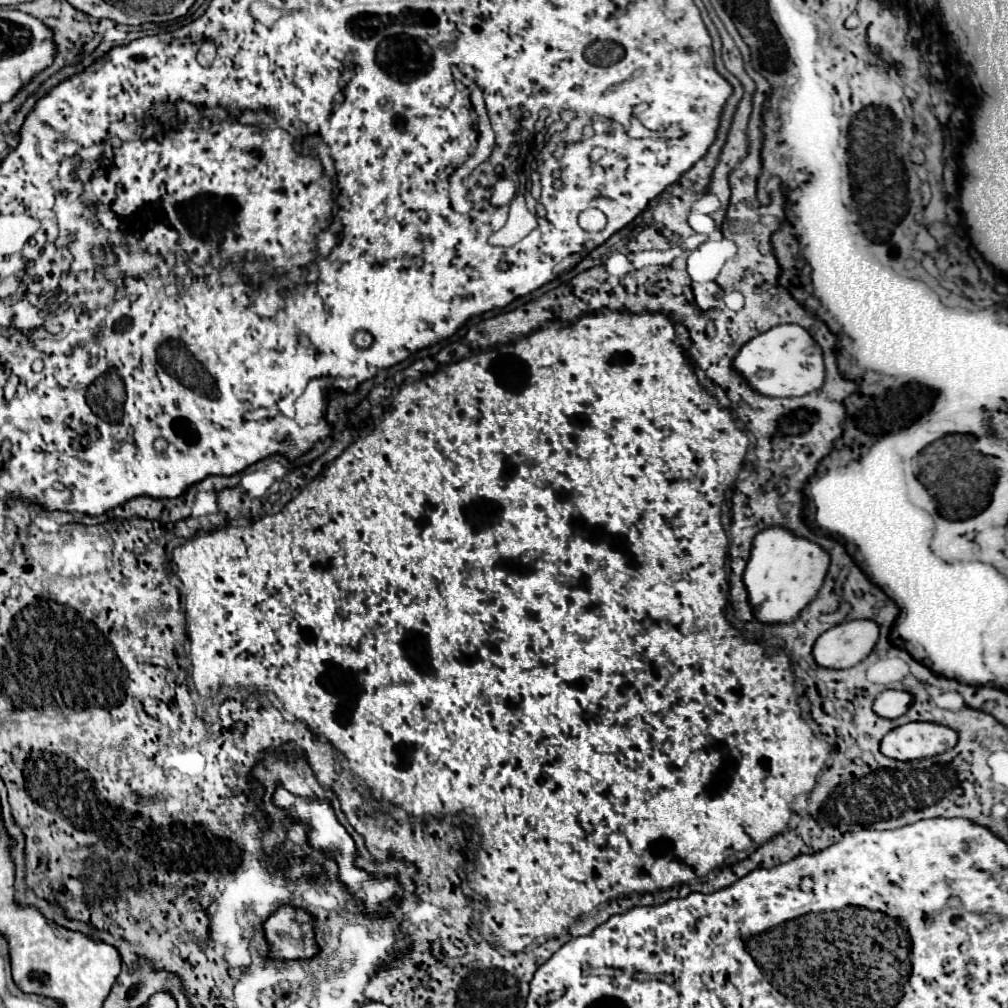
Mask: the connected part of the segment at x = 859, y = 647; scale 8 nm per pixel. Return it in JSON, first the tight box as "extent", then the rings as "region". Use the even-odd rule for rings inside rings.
{"extent":[813,620,879,668],"region":[[[871,620],[841,622],[817,638],[813,658],[821,668],[851,668],[869,656],[877,638],[879,628]]]}

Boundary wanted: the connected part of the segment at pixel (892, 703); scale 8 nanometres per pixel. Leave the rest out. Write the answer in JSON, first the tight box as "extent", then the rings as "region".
{"extent":[873,690,911,720],"region":[[[885,690],[881,692],[875,702],[873,702],[873,712],[879,716],[879,718],[885,718],[885,720],[895,720],[899,718],[901,714],[907,712],[911,704],[911,694],[907,692],[901,692],[901,690]]]}

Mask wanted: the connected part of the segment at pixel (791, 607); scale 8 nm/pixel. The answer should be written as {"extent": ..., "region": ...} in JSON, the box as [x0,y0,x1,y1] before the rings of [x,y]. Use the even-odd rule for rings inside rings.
{"extent":[743,528,829,624],"region":[[[765,528],[755,536],[743,584],[753,616],[763,624],[789,624],[817,596],[829,568],[829,556],[817,544],[791,536],[785,528]]]}

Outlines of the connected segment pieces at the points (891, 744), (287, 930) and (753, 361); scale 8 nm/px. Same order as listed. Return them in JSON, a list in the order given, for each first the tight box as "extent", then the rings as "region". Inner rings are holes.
[{"extent":[881,722,957,762],"region":[[[911,722],[891,730],[881,740],[881,754],[899,762],[917,762],[951,750],[957,744],[957,732],[941,724]]]},{"extent":[263,906,321,960],"region":[[[293,906],[275,910],[265,920],[263,932],[269,944],[269,958],[273,960],[311,960],[321,952],[315,942],[313,918]]]},{"extent":[733,324,823,398],"region":[[[797,324],[775,326],[755,338],[751,338],[735,356],[733,370],[761,396],[789,398],[803,396],[823,386],[823,358],[815,340],[805,328]]]}]

